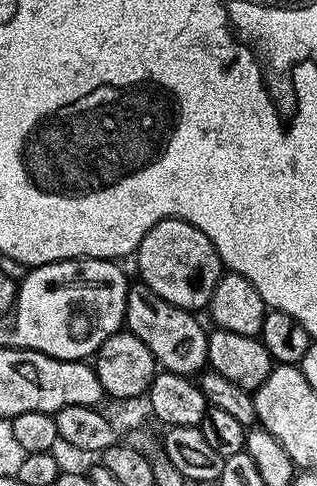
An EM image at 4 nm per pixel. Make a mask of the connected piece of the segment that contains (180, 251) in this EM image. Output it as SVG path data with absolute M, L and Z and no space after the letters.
M162 220L156 226L152 226L152 230L148 230L148 234L144 234L140 242L136 253L137 260L138 272L142 275L139 276L141 283L149 286L160 298L164 298L164 302L187 310L205 309L216 290L219 278L224 275L223 262L212 242L203 232L196 230L196 226L183 220Z

